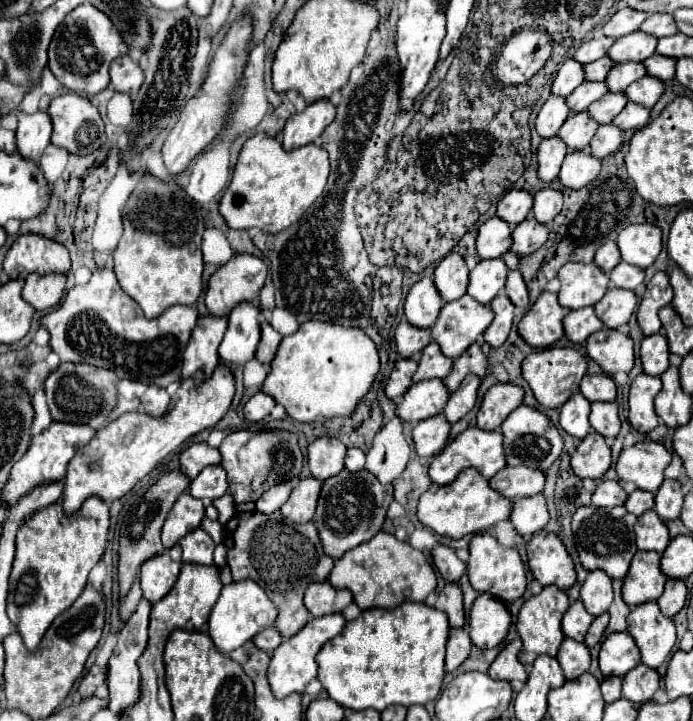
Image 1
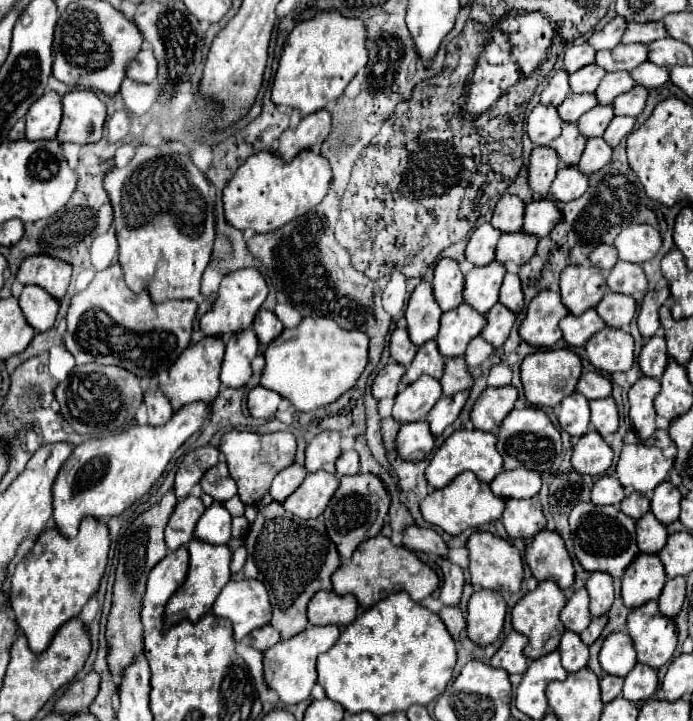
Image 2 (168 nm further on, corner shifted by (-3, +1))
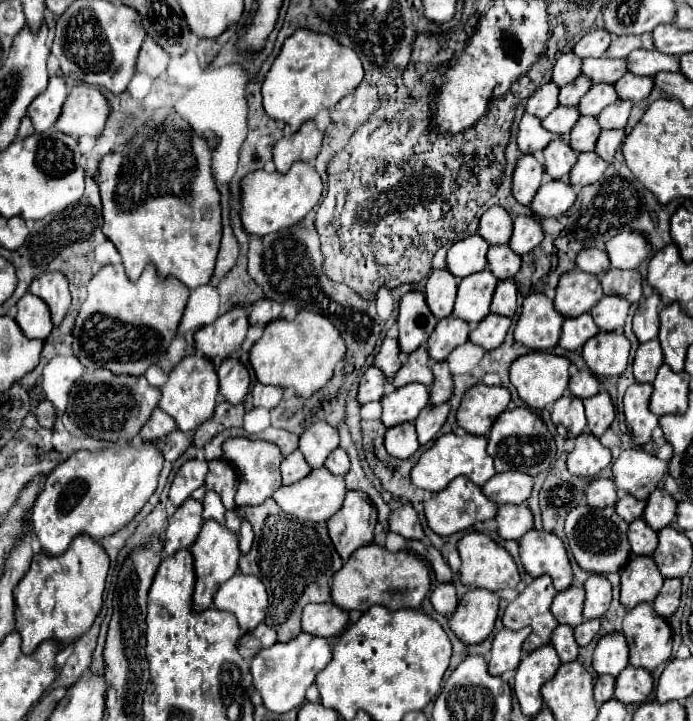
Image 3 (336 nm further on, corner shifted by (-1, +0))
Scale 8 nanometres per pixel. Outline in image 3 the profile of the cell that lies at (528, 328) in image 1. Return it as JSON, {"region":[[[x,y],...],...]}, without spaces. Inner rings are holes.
{"region":[[[531,293],[523,301],[523,311],[515,327],[515,341],[531,351],[547,351],[559,343],[565,317],[553,307],[545,293]]]}

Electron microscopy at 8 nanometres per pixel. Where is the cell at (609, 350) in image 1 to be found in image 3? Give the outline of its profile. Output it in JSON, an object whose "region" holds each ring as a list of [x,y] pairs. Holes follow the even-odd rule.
{"region":[[[599,331],[583,345],[583,359],[595,375],[621,375],[629,361],[629,347],[631,345],[625,335]]]}

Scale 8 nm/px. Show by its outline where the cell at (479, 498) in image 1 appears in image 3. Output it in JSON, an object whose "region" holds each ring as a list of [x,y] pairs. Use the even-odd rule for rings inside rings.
{"region":[[[453,479],[453,483],[449,483],[443,491],[433,493],[429,501],[425,501],[425,517],[427,517],[427,525],[437,533],[437,535],[453,535],[457,531],[467,531],[471,529],[475,523],[479,521],[487,521],[493,519],[497,511],[497,505],[491,503],[491,499],[487,499],[481,491],[481,487],[475,487],[475,483],[471,483],[469,479]]]}

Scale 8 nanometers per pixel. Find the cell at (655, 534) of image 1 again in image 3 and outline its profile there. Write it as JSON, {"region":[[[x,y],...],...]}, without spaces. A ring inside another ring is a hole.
{"region":[[[635,519],[629,525],[629,543],[631,543],[633,555],[651,555],[659,539],[657,539],[657,533],[651,527],[647,527],[643,519]]]}

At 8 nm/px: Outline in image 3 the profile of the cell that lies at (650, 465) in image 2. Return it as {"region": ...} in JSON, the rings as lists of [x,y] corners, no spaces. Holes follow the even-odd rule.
{"region":[[[641,449],[623,451],[613,463],[613,481],[617,489],[637,499],[647,499],[667,471],[667,461]]]}

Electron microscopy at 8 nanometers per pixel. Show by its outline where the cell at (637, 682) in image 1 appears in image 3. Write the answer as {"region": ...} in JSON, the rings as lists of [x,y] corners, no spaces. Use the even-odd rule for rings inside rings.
{"region":[[[625,667],[625,671],[617,677],[615,683],[615,699],[621,703],[645,703],[649,693],[653,691],[653,677],[649,671]]]}

